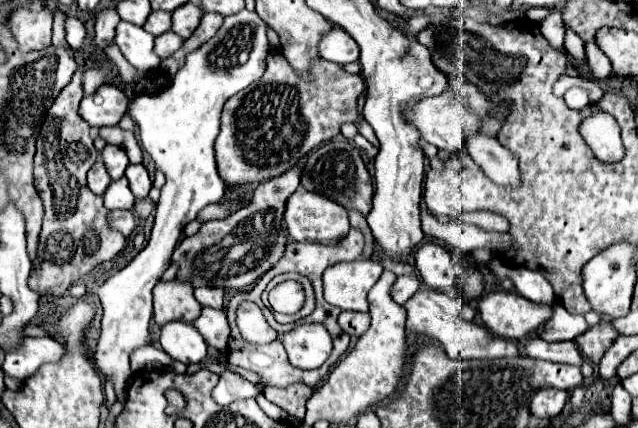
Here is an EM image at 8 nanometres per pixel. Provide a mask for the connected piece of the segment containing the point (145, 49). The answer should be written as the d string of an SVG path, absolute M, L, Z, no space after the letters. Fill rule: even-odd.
M120 21L116 27L114 43L120 47L126 61L138 71L148 73L160 67L160 59L154 53L154 35L144 31L138 25Z

